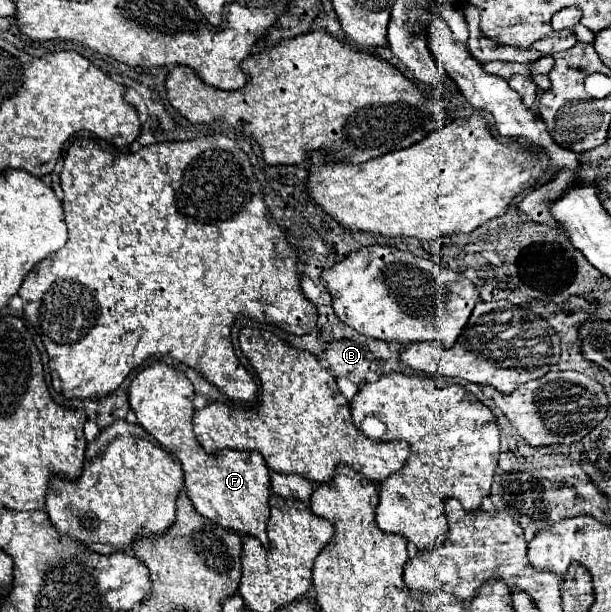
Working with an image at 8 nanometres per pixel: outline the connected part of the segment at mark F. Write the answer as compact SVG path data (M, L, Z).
M152 362L136 374L128 388L128 400L144 430L156 438L160 446L166 446L184 468L184 488L194 508L208 520L230 528L238 534L252 534L264 546L270 546L266 536L268 524L268 494L270 494L270 470L262 454L252 450L218 450L214 454L204 452L194 430L194 386L174 366L164 362Z

